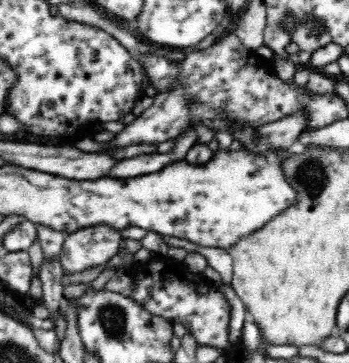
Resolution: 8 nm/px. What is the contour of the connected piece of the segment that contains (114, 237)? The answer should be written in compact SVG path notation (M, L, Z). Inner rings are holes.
M107 225L75 230L65 235L59 259L68 270L66 274L83 272L107 262L123 242L121 231Z

